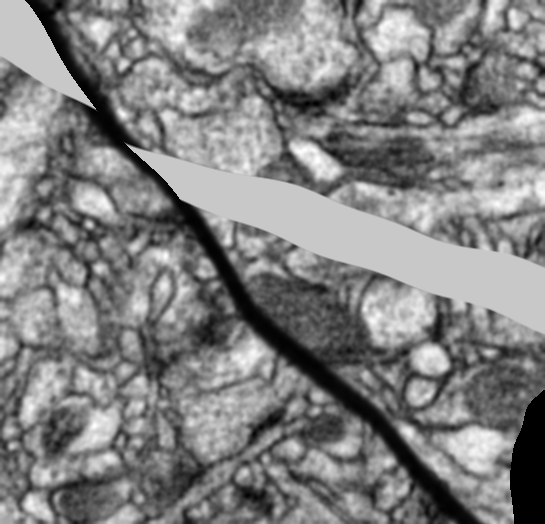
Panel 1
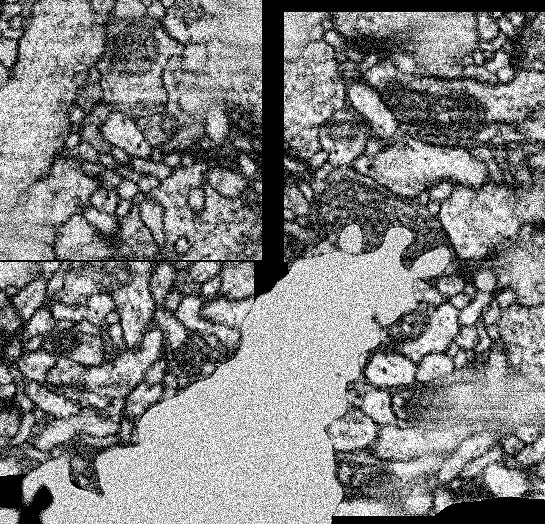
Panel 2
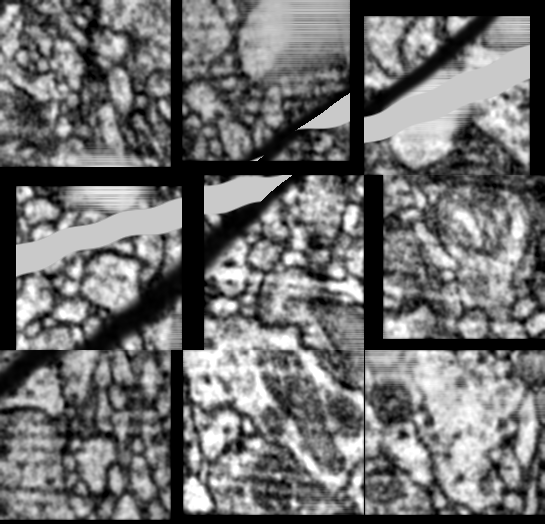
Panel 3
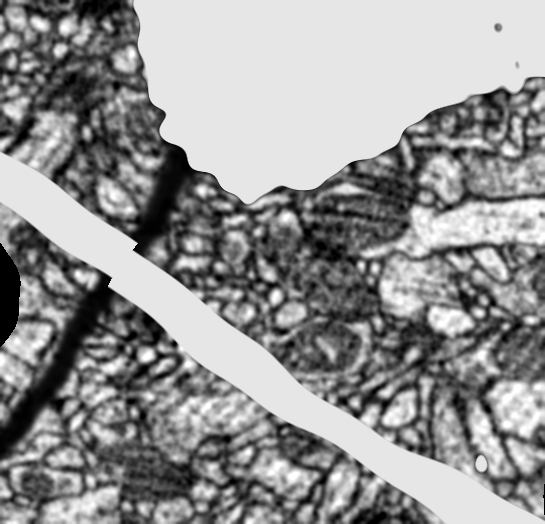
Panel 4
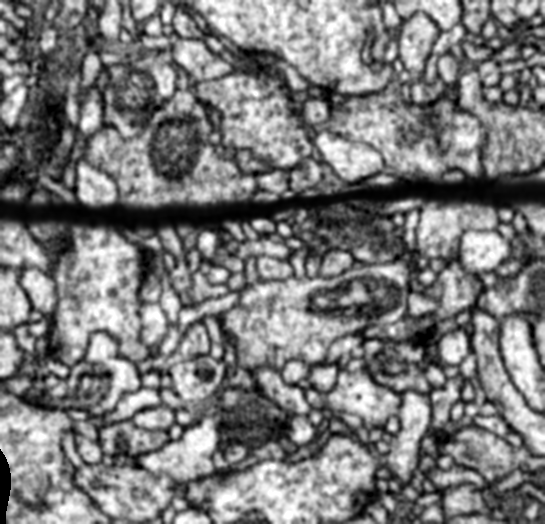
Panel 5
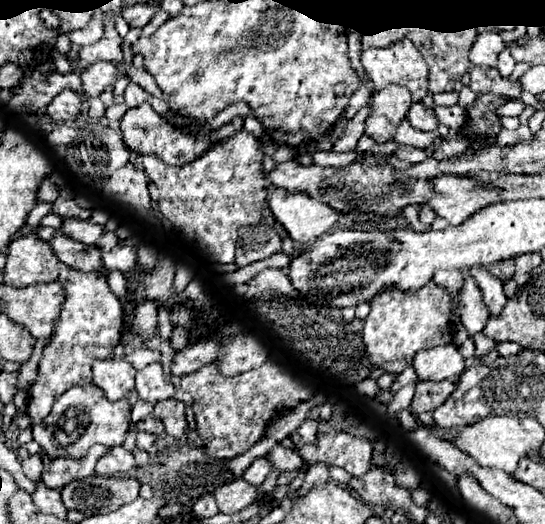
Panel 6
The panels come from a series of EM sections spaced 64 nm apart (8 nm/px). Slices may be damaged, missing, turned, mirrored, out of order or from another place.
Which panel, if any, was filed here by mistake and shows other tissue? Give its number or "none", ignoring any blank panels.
3

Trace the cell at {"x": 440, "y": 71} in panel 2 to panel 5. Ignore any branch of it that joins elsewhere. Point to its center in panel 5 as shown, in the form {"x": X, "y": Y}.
{"x": 418, "y": 33}

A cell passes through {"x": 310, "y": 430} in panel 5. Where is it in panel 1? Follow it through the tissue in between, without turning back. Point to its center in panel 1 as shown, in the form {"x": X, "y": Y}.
{"x": 244, "y": 475}

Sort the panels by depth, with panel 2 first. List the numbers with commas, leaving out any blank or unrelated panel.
2, 1, 6, 4, 5

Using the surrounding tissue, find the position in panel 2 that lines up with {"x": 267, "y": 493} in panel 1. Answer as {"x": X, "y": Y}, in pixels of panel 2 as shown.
{"x": 17, "y": 403}

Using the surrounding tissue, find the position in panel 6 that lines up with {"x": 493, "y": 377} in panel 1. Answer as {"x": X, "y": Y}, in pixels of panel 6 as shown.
{"x": 510, "y": 370}

